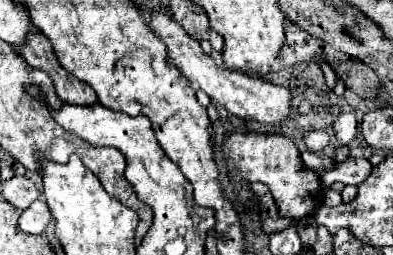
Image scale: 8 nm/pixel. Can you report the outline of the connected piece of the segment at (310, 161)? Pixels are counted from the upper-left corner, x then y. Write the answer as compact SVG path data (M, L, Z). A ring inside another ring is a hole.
M302 152L302 160L304 164L314 170L318 176L324 174L324 170L328 168L334 168L334 160L330 156L316 156L314 152Z

